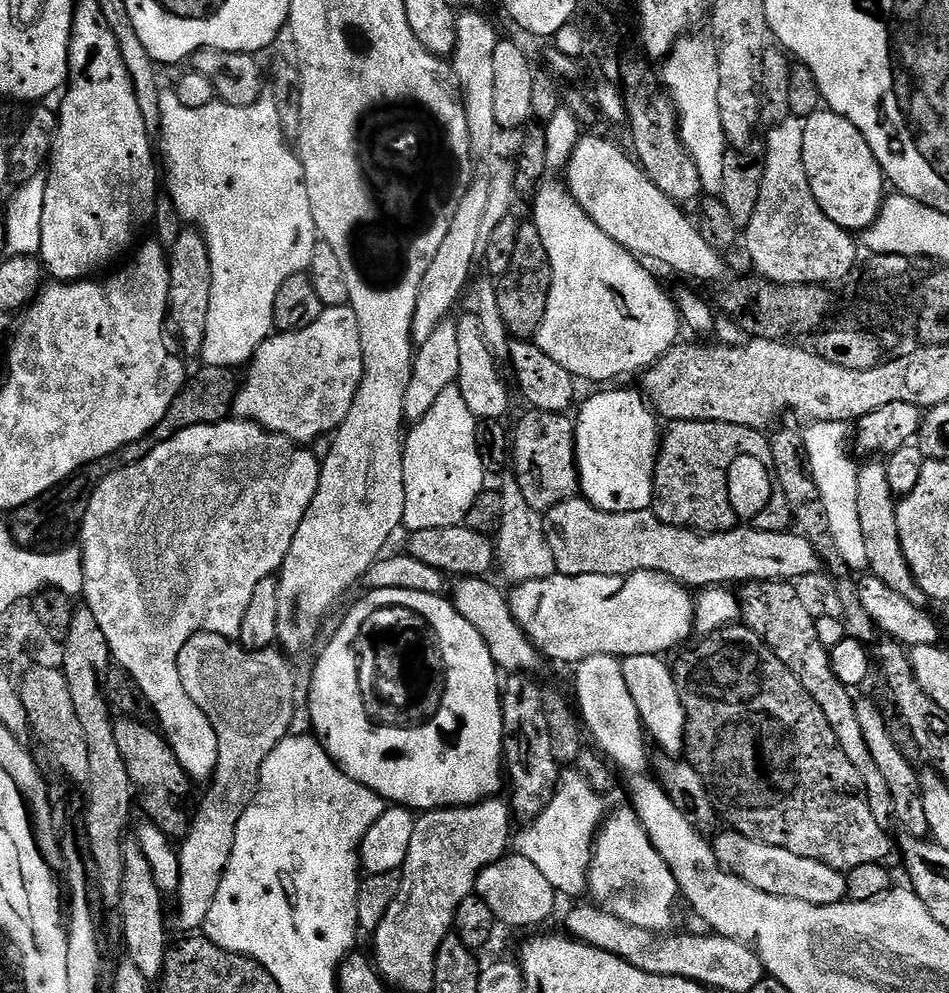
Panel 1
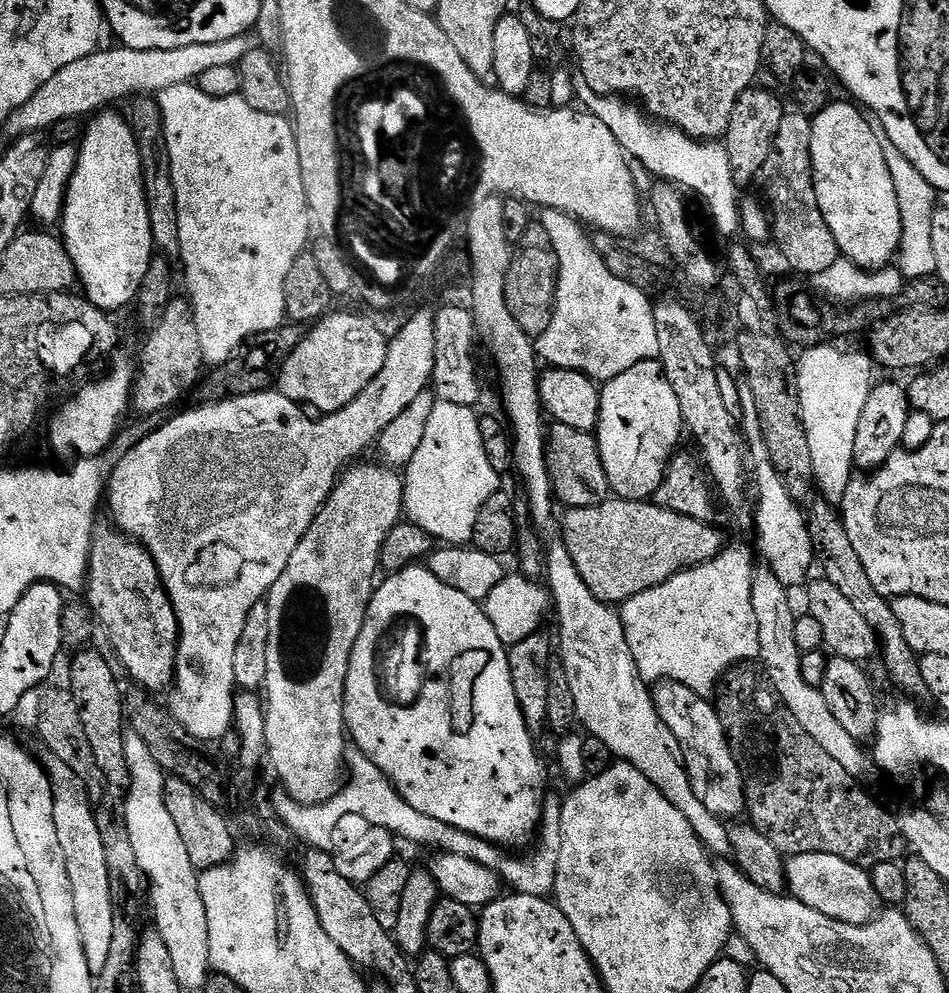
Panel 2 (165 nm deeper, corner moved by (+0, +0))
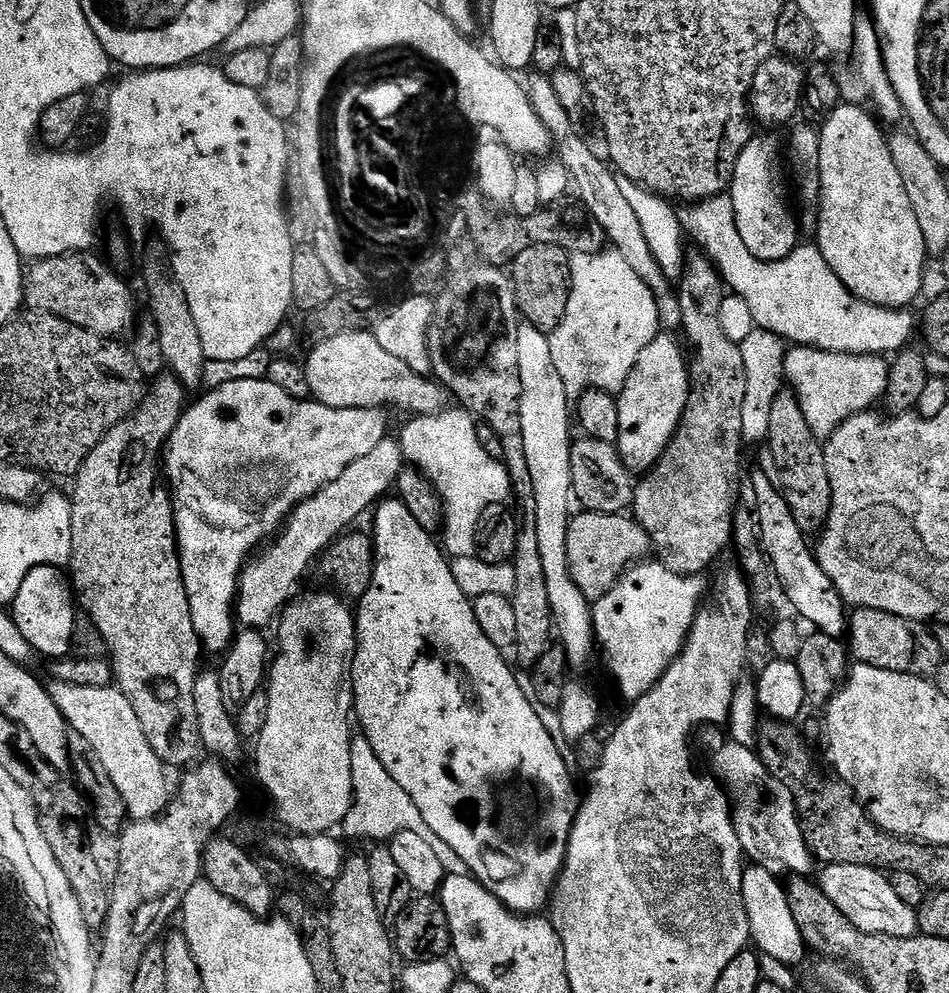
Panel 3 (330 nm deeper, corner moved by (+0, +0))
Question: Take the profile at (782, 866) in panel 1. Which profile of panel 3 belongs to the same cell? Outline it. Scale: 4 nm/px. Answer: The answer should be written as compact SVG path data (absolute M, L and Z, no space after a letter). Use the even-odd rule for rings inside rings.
M829 864L818 876L820 889L854 922L859 932L882 934L890 938L910 938L917 935L920 923L916 917L917 909L906 906L898 899L891 879L878 868L850 866L849 864Z

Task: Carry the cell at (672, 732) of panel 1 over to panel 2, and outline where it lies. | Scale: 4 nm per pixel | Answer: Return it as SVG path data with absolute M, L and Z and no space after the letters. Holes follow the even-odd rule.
M663 681L652 693L659 717L678 739L687 778L702 806L724 820L732 820L730 818L738 814L743 815L747 809L743 772L729 746L715 705L707 697L694 694L689 687L672 681Z

